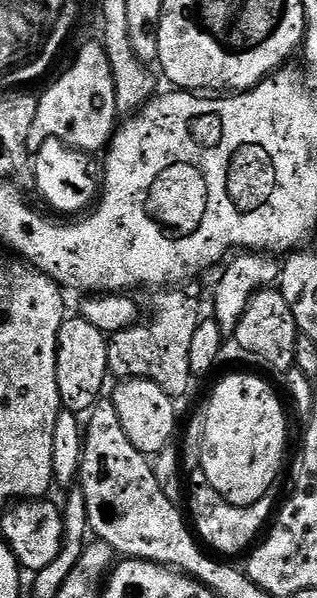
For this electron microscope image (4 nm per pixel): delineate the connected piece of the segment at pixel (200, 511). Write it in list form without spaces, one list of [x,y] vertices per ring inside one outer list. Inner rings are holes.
[[[200,471],[194,473],[193,490],[189,493],[190,514],[188,513],[188,516],[191,518],[191,525],[196,536],[214,554],[225,555],[221,553],[241,552],[244,554],[262,536],[263,530],[266,528],[267,522],[275,509],[275,504],[273,505],[274,498],[267,496],[250,505],[232,505],[227,503],[227,499],[223,499],[223,495],[219,495],[219,491],[215,491],[215,487],[209,485],[204,473]],[[191,516],[193,516],[193,521]]]

